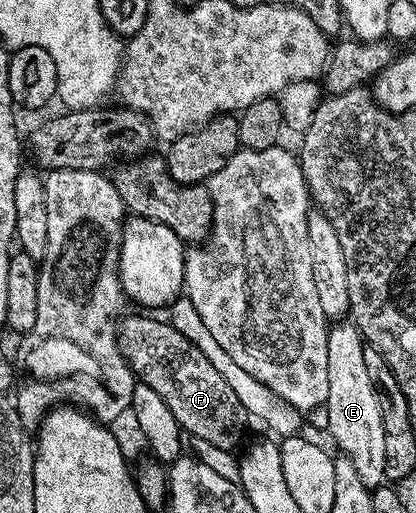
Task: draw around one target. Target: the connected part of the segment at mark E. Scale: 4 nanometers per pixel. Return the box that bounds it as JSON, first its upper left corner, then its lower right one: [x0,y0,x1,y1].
[326,323,386,491]

